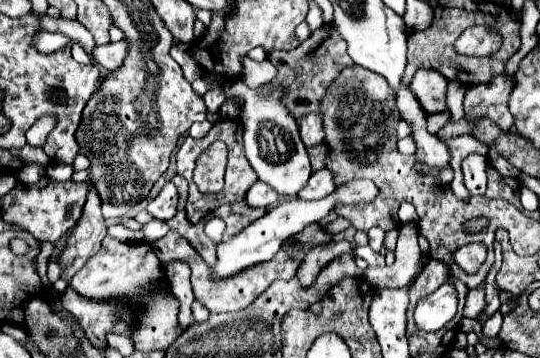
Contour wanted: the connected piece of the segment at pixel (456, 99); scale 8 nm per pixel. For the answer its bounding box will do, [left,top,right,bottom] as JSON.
[446,81,466,119]

